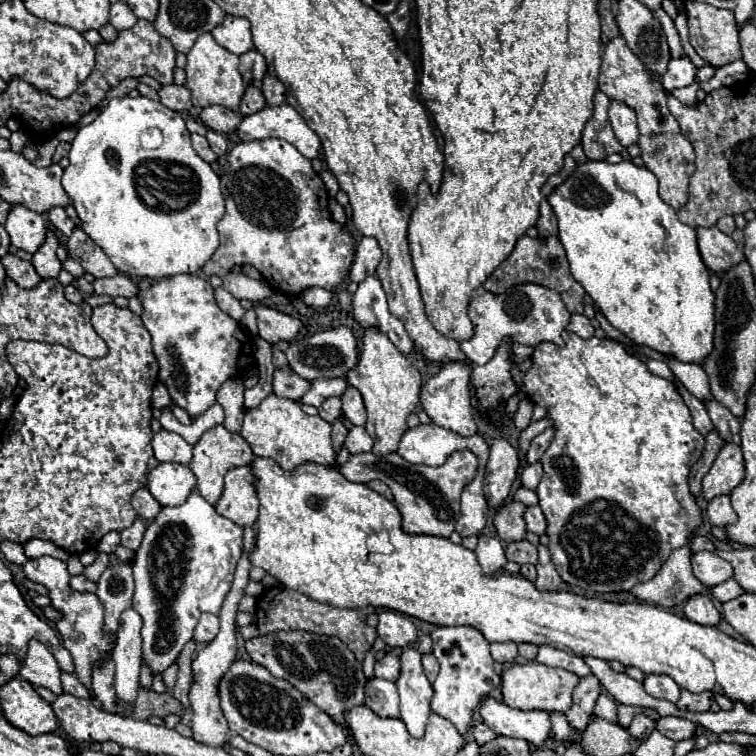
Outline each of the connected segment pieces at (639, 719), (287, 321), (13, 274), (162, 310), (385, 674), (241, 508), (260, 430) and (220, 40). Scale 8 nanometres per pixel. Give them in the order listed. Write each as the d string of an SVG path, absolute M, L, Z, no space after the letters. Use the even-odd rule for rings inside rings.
M637 714L637 716L633 718L631 726L629 726L629 732L631 732L635 738L645 740L645 738L649 738L649 734L653 732L653 728L655 728L655 720L653 720L653 718L649 718L647 714Z
M257 306L255 314L257 314L259 336L271 344L277 344L277 347L285 352L289 347L288 342L299 334L301 320L293 318L285 312L279 312L275 308L267 308L267 306ZM279 340L287 340L287 342L279 342Z
M5 254L5 256L1 258L1 264L3 264L7 276L13 278L21 288L35 288L35 286L41 282L41 278L37 276L33 264L21 260L19 256Z
M197 274L165 278L137 294L143 304L143 324L153 338L159 362L159 382L169 390L173 404L197 420L217 400L217 390L231 378L245 374L257 362L249 334L215 302L213 286Z
M385 654L383 660L375 662L375 676L385 678L385 680L397 680L399 676L399 658L393 654Z
M249 466L229 470L225 474L223 494L215 502L215 510L241 528L253 526L257 520L259 500L255 496L251 478L253 478L253 474L251 474Z
M269 394L257 408L245 412L241 436L249 442L255 456L273 458L279 466L283 466L283 470L293 470L303 462L329 466L337 460L331 448L331 424L319 416L305 414L299 402L277 398L275 394Z
M225 16L225 20L211 34L219 46L223 46L225 50L229 50L237 56L241 56L243 52L253 48L251 28L249 28L247 18Z

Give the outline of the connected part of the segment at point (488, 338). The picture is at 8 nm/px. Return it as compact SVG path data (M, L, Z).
M519 284L503 294L483 294L471 300L469 304L469 318L473 322L473 338L461 342L461 350L473 364L487 364L497 346L501 344L503 336L511 336L513 342L537 346L539 342L553 342L557 346L563 346L561 332L565 330L569 322L569 310L565 308L559 294L553 290L539 286L539 284Z

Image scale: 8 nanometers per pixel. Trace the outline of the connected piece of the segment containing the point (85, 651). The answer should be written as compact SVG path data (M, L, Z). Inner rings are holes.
M41 556L41 558L33 558L23 566L23 572L29 580L45 586L49 590L49 598L51 598L51 606L55 610L59 610L63 616L55 622L55 628L63 640L63 646L71 652L73 662L75 662L75 676L77 680L91 692L91 698L95 698L93 690L91 690L91 674L97 666L101 666L103 658L107 654L113 652L115 648L115 632L107 632L105 626L105 608L103 602L91 594L91 592L75 592L69 586L71 574L67 572L67 564L51 558L51 556Z

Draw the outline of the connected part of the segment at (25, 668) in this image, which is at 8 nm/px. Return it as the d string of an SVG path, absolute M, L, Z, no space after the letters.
M31 640L27 648L27 656L21 662L19 676L29 680L33 686L43 686L55 694L63 694L59 674L61 674L59 664L49 652L49 648L39 640Z

